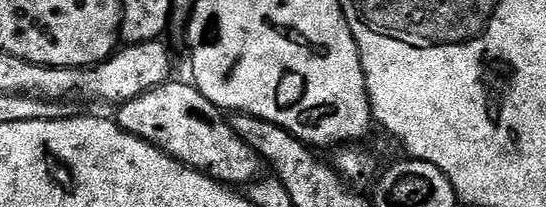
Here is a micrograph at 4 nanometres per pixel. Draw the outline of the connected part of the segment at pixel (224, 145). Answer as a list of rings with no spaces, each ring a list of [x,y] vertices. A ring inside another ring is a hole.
[[[175,82],[162,83],[157,89],[151,89],[149,93],[133,97],[133,101],[122,104],[117,114],[119,128],[133,137],[152,143],[170,159],[210,175],[218,183],[243,189],[256,182],[265,171],[263,158],[249,149],[249,145],[237,137],[237,133],[233,133],[224,112],[214,107],[195,88],[194,82]]]

